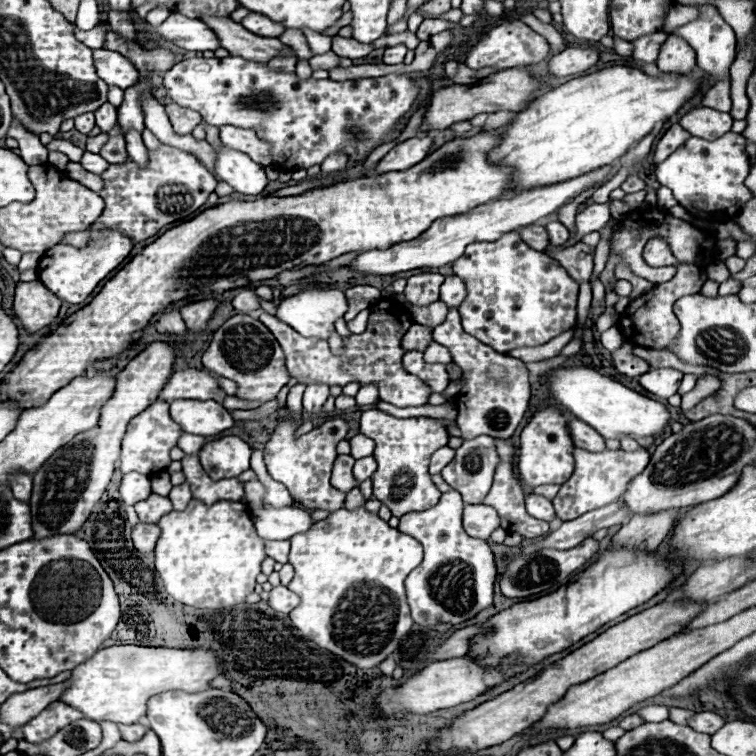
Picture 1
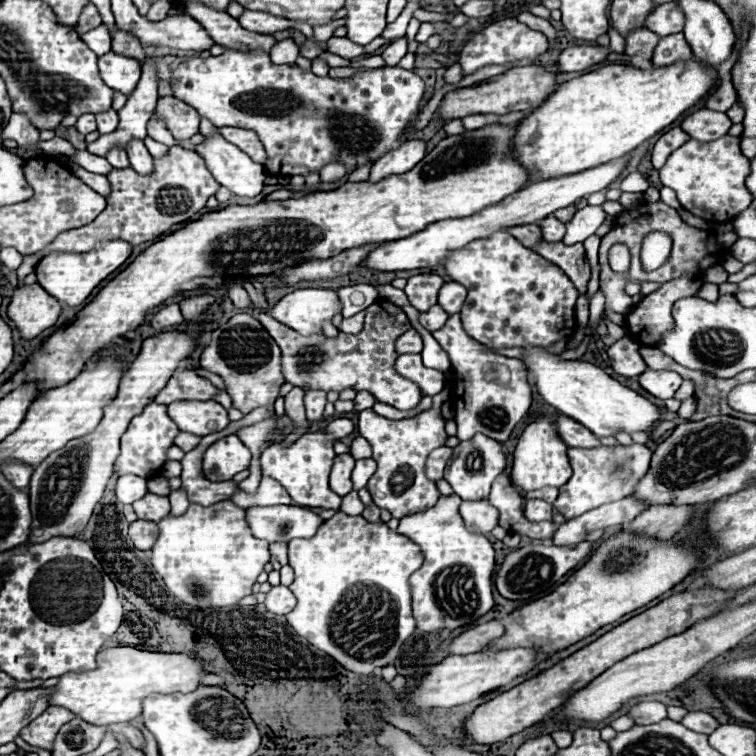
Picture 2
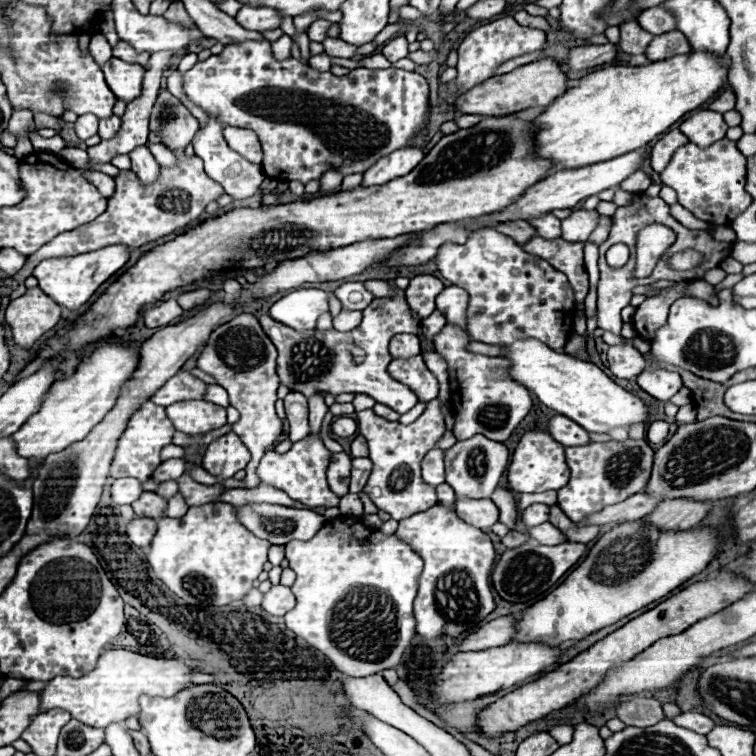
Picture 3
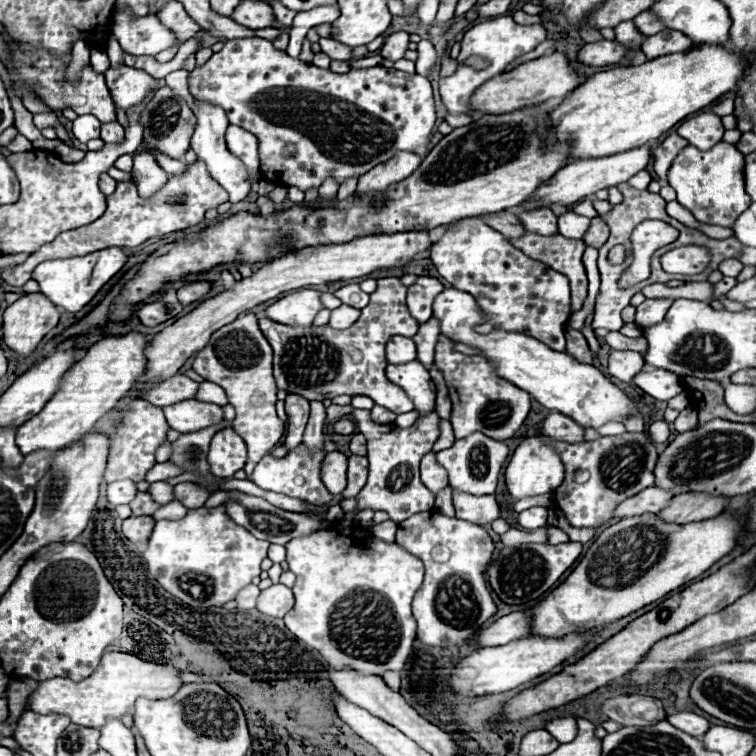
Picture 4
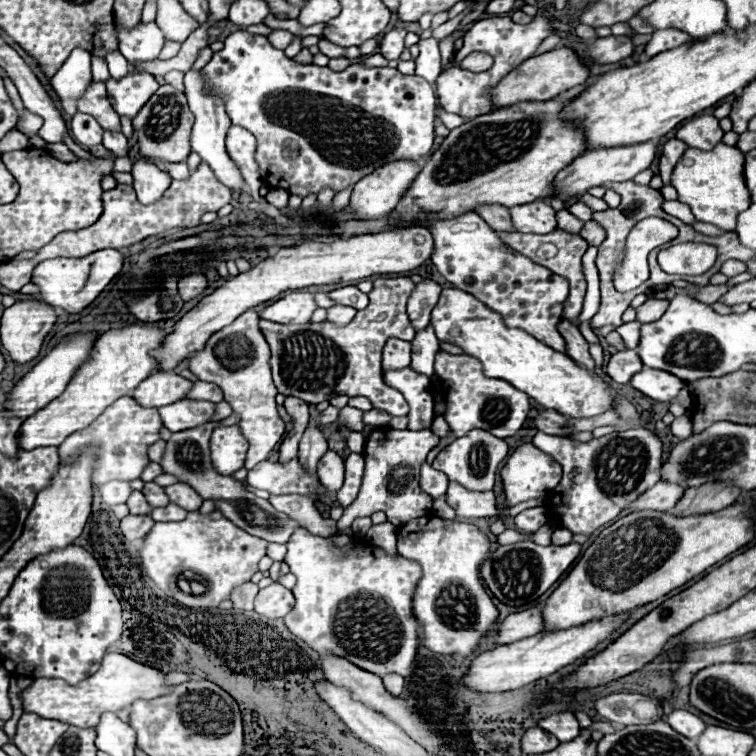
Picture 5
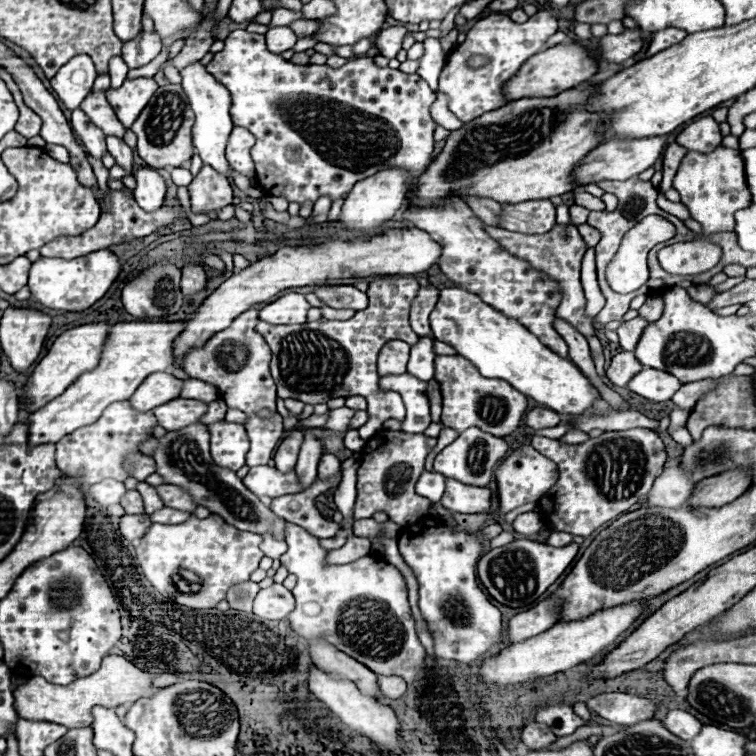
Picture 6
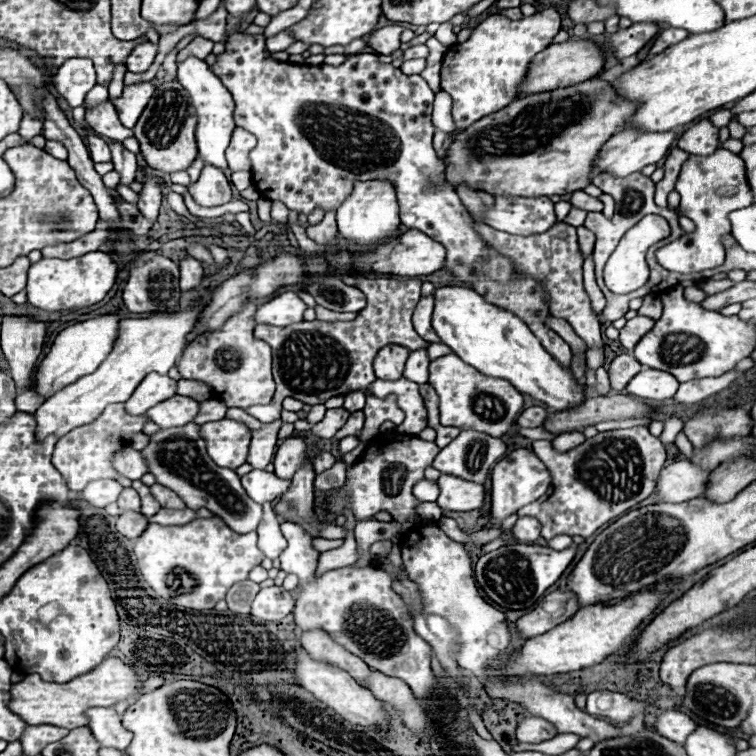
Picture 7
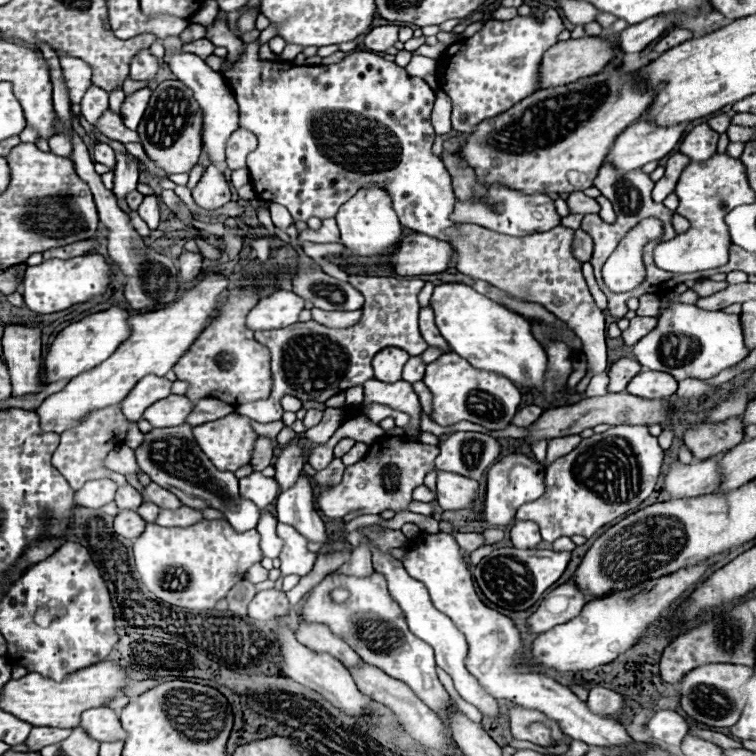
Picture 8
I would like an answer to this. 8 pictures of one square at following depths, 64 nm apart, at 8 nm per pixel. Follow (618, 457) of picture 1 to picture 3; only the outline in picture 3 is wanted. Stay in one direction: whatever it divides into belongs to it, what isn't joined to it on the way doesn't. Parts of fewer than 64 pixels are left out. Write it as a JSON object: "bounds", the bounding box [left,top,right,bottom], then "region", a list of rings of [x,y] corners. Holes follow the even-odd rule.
{"bounds":[558,438,654,524],"region":[[[626,438],[622,442],[590,442],[586,446],[564,448],[566,464],[570,468],[570,480],[558,490],[558,506],[574,522],[582,524],[588,516],[600,512],[610,504],[618,504],[628,496],[646,488],[654,462],[654,450],[648,440]]]}

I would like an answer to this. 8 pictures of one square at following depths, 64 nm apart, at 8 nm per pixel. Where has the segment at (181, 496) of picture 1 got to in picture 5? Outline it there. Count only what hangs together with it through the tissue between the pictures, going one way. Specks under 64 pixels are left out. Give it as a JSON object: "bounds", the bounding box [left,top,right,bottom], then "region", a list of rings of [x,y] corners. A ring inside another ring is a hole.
{"bounds":[150,504,188,522],"region":[[[168,504],[164,508],[156,508],[154,512],[150,512],[154,522],[180,522],[186,518],[186,514],[188,514],[186,510],[174,506],[174,504]]]}

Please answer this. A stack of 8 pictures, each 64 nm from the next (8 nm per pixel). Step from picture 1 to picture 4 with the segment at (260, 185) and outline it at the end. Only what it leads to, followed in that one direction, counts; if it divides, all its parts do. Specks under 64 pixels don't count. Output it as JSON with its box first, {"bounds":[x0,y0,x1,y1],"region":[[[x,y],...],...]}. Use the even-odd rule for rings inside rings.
{"bounds":[192,98,250,204],"region":[[[194,98],[194,114],[196,114],[196,128],[194,128],[194,136],[192,136],[192,150],[198,154],[198,160],[206,162],[208,172],[212,174],[212,178],[226,188],[226,192],[230,194],[230,202],[236,204],[240,200],[244,200],[250,194],[250,182],[248,182],[248,172],[242,166],[242,162],[232,156],[226,148],[224,142],[224,132],[228,128],[228,120],[226,120],[226,112],[222,112],[222,108],[214,106],[214,104],[206,104]]]}

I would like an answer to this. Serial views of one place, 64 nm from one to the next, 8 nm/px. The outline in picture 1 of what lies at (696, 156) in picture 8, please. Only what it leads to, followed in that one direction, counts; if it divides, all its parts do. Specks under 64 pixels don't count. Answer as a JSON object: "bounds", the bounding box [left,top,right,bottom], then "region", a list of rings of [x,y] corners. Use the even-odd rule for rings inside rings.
{"bounds":[680,108,732,140],"region":[[[694,108],[692,112],[684,114],[680,118],[680,126],[688,130],[696,138],[704,140],[716,140],[722,134],[730,132],[732,126],[732,116],[726,112],[718,112],[712,108]]]}

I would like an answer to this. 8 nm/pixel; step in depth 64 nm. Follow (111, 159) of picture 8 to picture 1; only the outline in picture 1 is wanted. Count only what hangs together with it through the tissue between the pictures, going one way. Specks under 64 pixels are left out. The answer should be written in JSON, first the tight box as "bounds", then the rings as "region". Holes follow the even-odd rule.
{"bounds":[74,112,96,134],"region":[[[86,112],[86,114],[78,116],[78,118],[74,118],[74,122],[76,122],[76,130],[82,132],[82,134],[88,134],[88,132],[96,126],[96,124],[94,124],[94,114],[92,114],[92,112]]]}

